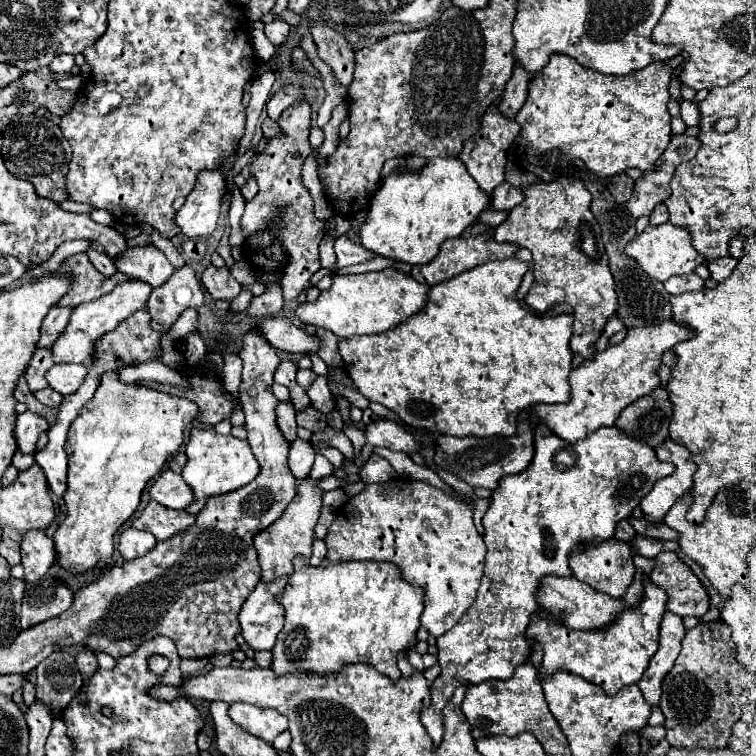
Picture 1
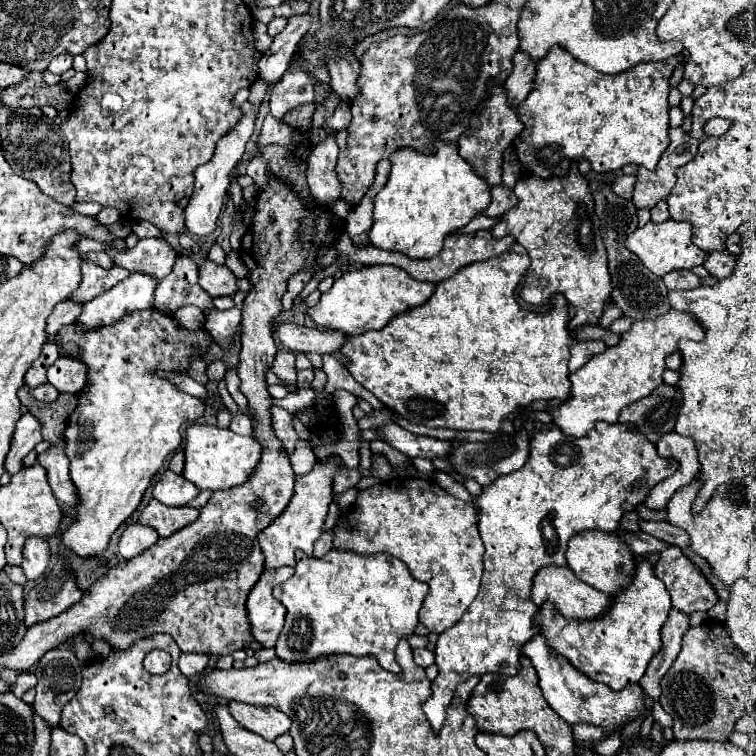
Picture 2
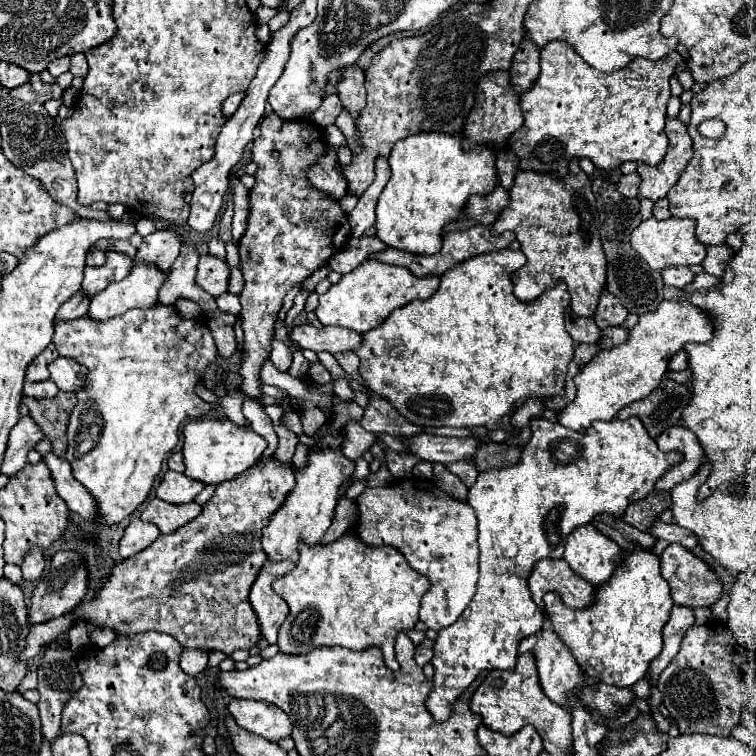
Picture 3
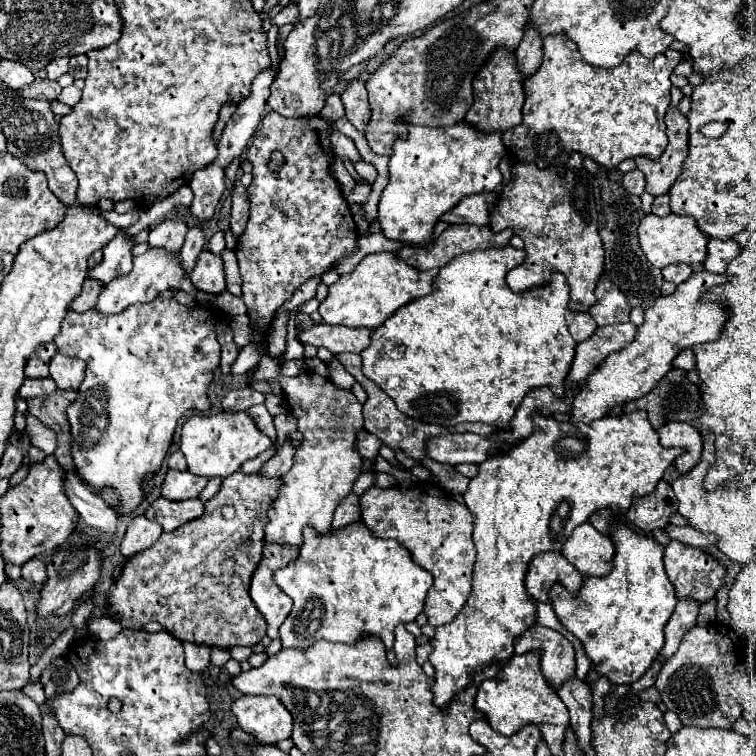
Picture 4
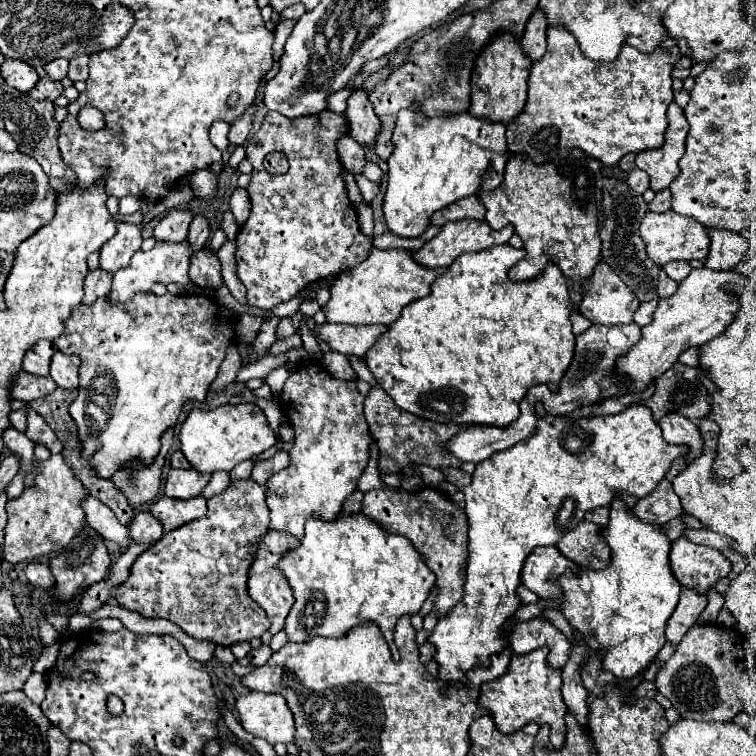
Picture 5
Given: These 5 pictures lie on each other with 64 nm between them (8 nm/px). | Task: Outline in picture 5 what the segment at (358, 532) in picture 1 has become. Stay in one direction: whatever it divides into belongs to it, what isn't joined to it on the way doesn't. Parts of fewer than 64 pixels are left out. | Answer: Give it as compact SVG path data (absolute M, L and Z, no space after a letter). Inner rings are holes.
M428 488L428 500L420 500L410 492L394 490L370 490L364 494L362 512L370 520L376 520L384 530L408 538L414 548L422 554L422 560L436 574L436 600L434 614L444 618L462 598L466 584L466 566L468 566L468 518L462 508L458 508L446 494L440 494L434 488Z

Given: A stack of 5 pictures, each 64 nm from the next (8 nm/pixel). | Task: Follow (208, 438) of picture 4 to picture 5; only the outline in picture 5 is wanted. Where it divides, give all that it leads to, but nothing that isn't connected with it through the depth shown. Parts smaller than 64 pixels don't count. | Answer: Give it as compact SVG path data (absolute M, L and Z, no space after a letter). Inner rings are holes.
M240 404L240 406L220 406L216 410L198 410L194 408L180 428L182 454L190 462L192 468L204 474L212 474L216 470L230 472L242 460L254 458L266 452L276 442L276 434L272 432L266 416L260 412L256 404Z

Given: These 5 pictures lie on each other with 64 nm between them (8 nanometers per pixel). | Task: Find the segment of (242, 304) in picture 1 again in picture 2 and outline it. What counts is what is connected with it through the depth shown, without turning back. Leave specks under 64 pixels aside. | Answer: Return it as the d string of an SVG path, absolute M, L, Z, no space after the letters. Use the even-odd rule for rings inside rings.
M236 292L234 294L234 306L230 310L214 310L204 322L204 328L214 336L214 340L220 346L228 346L232 342L232 334L236 332L236 326L240 324L240 312L242 312L242 302L246 298L246 292Z

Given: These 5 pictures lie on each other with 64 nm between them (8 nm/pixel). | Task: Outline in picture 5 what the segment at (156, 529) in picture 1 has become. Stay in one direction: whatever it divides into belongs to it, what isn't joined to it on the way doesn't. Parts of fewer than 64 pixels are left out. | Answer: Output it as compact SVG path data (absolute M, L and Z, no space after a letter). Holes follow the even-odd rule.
M162 496L154 504L150 504L150 512L152 516L156 516L156 520L162 522L164 530L170 532L190 520L202 518L206 514L206 498L196 496L188 500L176 500Z

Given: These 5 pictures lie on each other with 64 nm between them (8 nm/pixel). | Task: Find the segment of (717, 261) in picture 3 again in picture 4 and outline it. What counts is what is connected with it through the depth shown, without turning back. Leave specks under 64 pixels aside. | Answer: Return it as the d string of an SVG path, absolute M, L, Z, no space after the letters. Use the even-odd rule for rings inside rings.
M710 240L704 268L714 274L724 274L728 262L732 262L738 254L740 254L740 246L734 240Z

